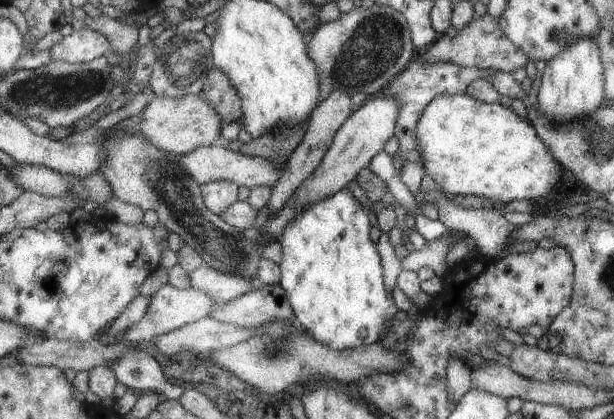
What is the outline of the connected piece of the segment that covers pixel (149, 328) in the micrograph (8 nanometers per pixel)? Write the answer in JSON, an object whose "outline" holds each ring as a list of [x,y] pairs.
{"outline":[[[168,283],[158,287],[150,298],[151,301],[149,301],[147,310],[143,313],[143,318],[138,323],[135,323],[131,329],[124,330],[119,335],[120,342],[144,342],[145,340],[153,339],[153,337],[159,337],[159,335],[169,333],[169,331],[208,316],[215,306],[203,291],[197,291],[197,289],[193,288],[177,289]]]}

